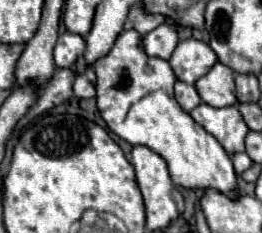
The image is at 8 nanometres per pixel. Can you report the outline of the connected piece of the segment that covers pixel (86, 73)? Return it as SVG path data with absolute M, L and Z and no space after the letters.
M85 68L73 80L73 94L77 98L93 98L95 96L95 72L93 68Z

